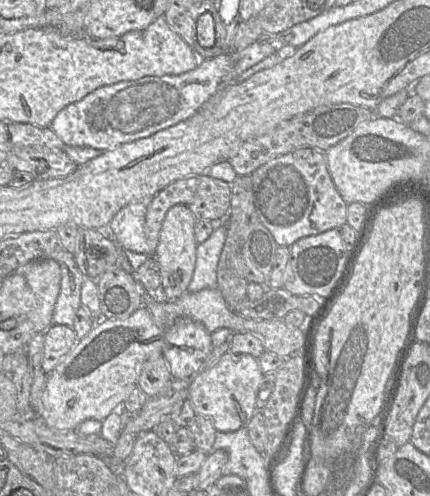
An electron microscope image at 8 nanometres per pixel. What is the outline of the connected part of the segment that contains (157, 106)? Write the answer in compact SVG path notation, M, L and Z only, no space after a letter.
M221 52L180 75L146 76L101 86L59 111L49 128L67 146L100 151L149 137L189 119L225 84L233 82L235 54Z

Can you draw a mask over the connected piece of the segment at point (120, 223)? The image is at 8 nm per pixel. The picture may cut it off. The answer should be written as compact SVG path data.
M147 203L128 204L111 219L108 226L124 250L149 253L144 234L146 210Z

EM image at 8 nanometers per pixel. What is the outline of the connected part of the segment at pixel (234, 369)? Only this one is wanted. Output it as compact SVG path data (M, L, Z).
M229 350L217 364L194 376L189 399L195 413L208 417L220 432L233 432L247 427L257 410L257 395L263 375L258 359L250 354L236 354Z

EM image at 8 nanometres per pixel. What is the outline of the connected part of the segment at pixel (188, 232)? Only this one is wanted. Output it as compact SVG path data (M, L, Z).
M185 204L172 206L163 221L154 257L160 266L162 287L164 288L166 301L175 300L188 291L195 270L197 256L198 243L194 233L196 221L197 219L193 212Z

